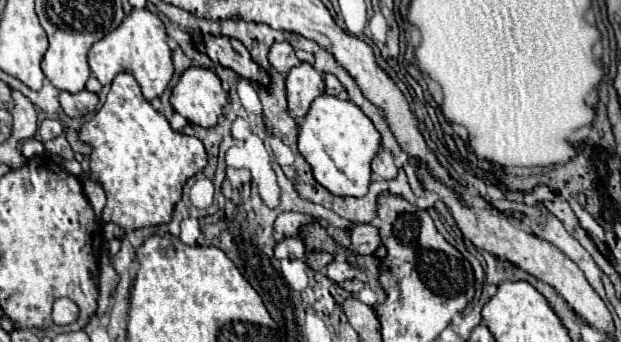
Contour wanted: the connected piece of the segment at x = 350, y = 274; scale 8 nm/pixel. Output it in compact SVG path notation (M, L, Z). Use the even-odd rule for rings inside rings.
M333 260L329 266L327 266L327 276L333 280L333 282L337 282L337 284L343 284L345 280L353 280L357 274L359 274L361 270L355 266L355 264L351 264L351 262L347 262L347 260Z

